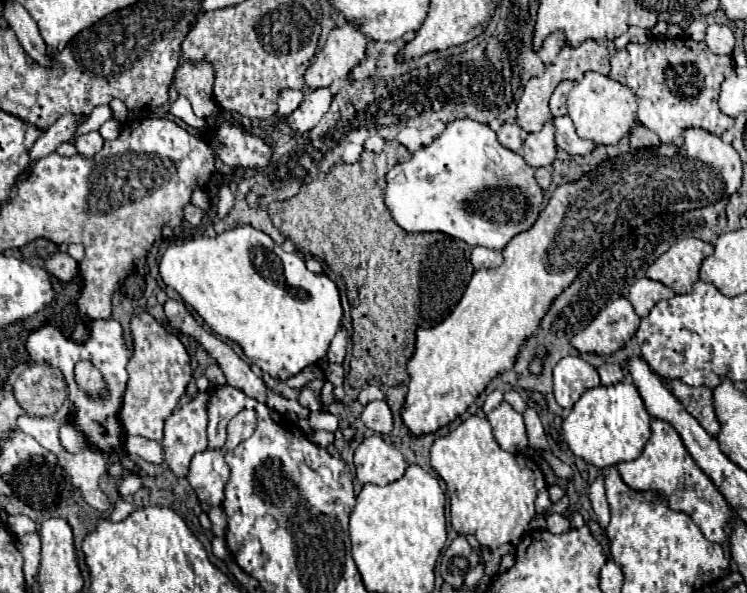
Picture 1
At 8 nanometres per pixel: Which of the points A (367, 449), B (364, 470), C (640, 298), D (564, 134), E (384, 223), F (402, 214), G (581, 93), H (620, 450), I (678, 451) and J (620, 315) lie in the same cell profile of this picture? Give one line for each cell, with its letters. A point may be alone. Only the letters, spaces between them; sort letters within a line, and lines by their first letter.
A B
C
D
E
F
G
H
I
J

